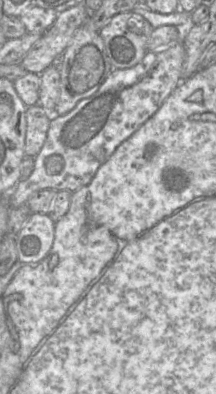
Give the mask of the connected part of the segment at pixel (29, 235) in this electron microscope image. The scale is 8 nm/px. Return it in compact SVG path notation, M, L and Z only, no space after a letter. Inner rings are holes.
M31 213L16 235L18 261L34 264L51 251L56 237L56 223L47 213Z

